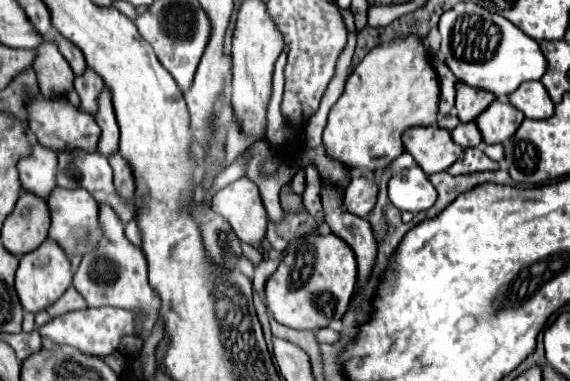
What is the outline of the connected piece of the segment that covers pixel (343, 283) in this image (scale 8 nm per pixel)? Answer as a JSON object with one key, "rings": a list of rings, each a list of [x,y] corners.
{"rings":[[[334,233],[304,235],[290,241],[278,269],[266,283],[266,307],[274,319],[292,329],[318,331],[332,319],[342,319],[356,289],[356,257]]]}

